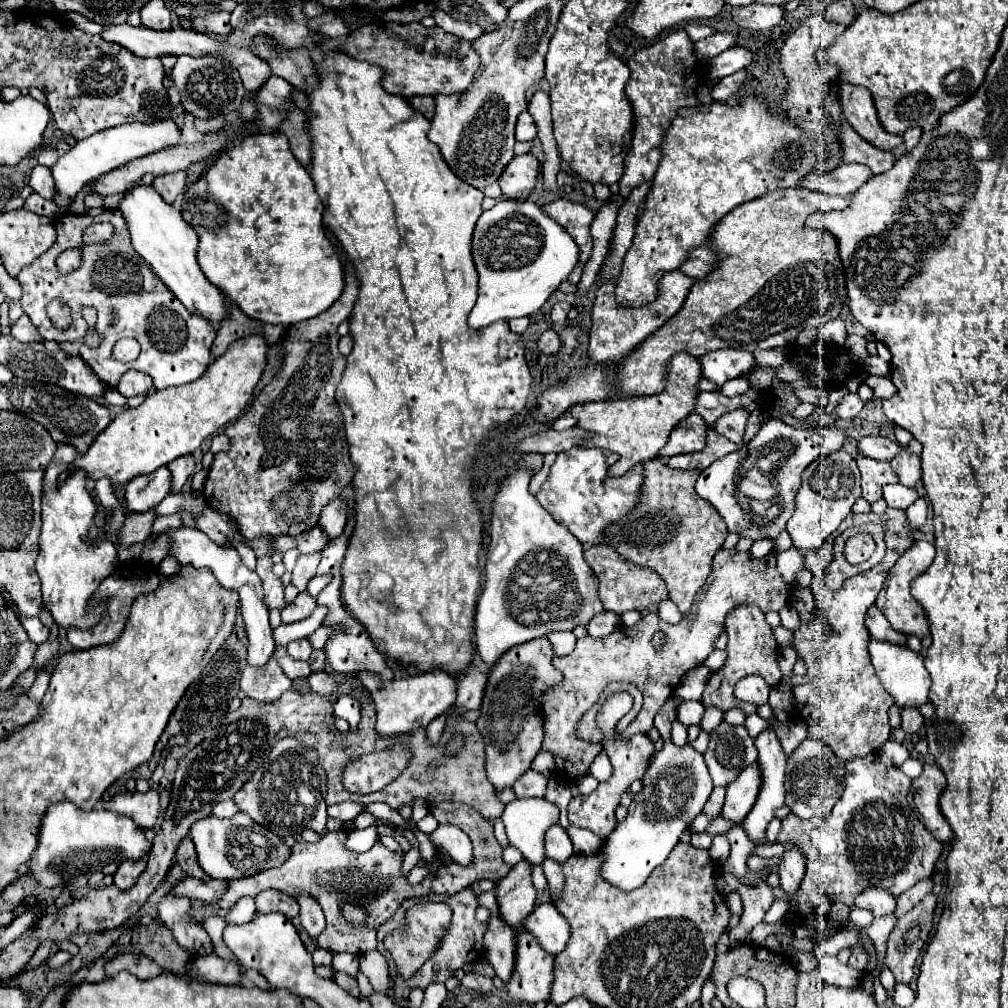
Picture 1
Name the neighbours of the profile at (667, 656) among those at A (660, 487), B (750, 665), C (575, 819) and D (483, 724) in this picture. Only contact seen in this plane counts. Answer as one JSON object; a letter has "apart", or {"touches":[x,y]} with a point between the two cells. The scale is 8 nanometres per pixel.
{"A":{"touches":[703,584]},"B":{"touches":[742,604]},"C":{"touches":[634,734]},"D":{"touches":[544,693]}}

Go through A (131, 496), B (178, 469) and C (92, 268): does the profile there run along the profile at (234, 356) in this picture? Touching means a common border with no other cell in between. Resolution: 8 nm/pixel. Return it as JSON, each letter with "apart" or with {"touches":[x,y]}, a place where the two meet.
{"A":{"touches":[144,474]},"B":{"touches":[178,457]},"C":{"touches":[186,383]}}

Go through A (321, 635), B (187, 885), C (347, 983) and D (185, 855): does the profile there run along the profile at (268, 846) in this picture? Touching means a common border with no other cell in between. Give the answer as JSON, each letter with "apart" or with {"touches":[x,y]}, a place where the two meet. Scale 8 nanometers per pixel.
{"A":"apart","B":{"touches":[218,878]},"C":"apart","D":{"touches":[197,858]}}

